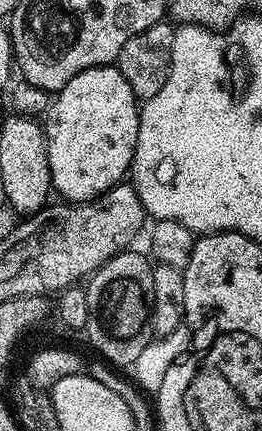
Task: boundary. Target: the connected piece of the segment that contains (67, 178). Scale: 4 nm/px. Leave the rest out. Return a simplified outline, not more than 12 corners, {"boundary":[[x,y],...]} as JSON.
{"boundary":[[116,65],[56,92],[52,190],[91,203],[130,174],[139,100]]}

